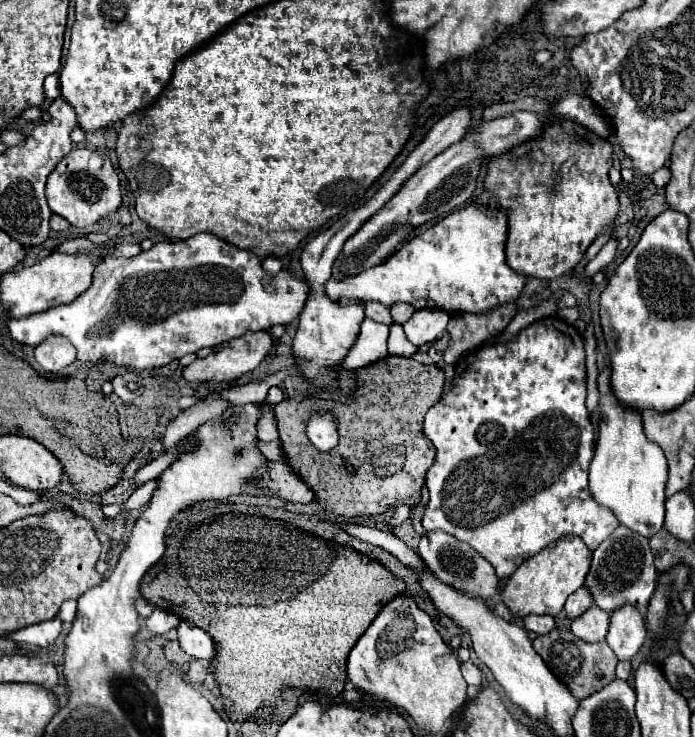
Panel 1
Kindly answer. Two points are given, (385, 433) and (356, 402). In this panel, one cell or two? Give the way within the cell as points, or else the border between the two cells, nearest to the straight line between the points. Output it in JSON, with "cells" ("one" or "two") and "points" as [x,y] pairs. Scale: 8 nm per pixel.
{"cells":"one","points":[[386,423],[368,414]]}

